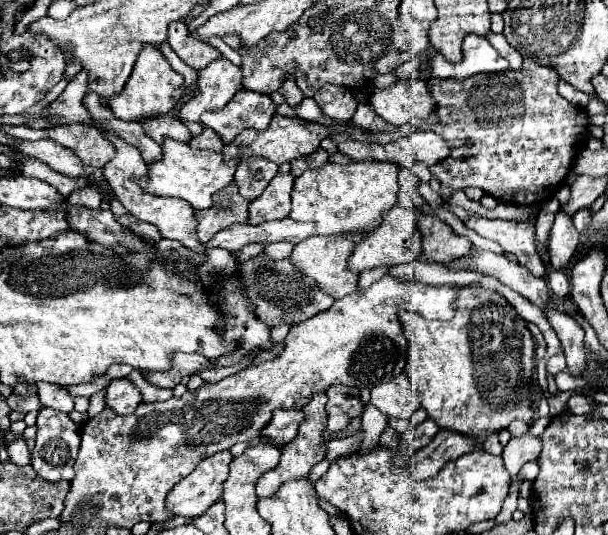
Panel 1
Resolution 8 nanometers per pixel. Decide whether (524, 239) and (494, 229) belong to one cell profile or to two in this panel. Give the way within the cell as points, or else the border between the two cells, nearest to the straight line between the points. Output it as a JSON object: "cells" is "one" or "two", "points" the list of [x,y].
{"cells":"one","points":[[510,235]]}

